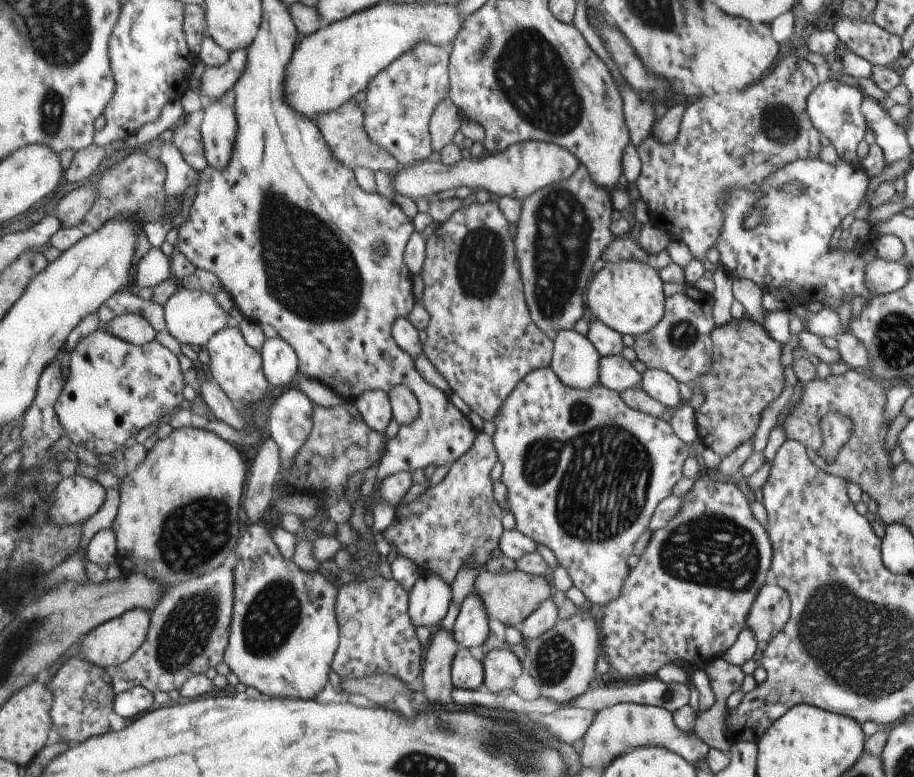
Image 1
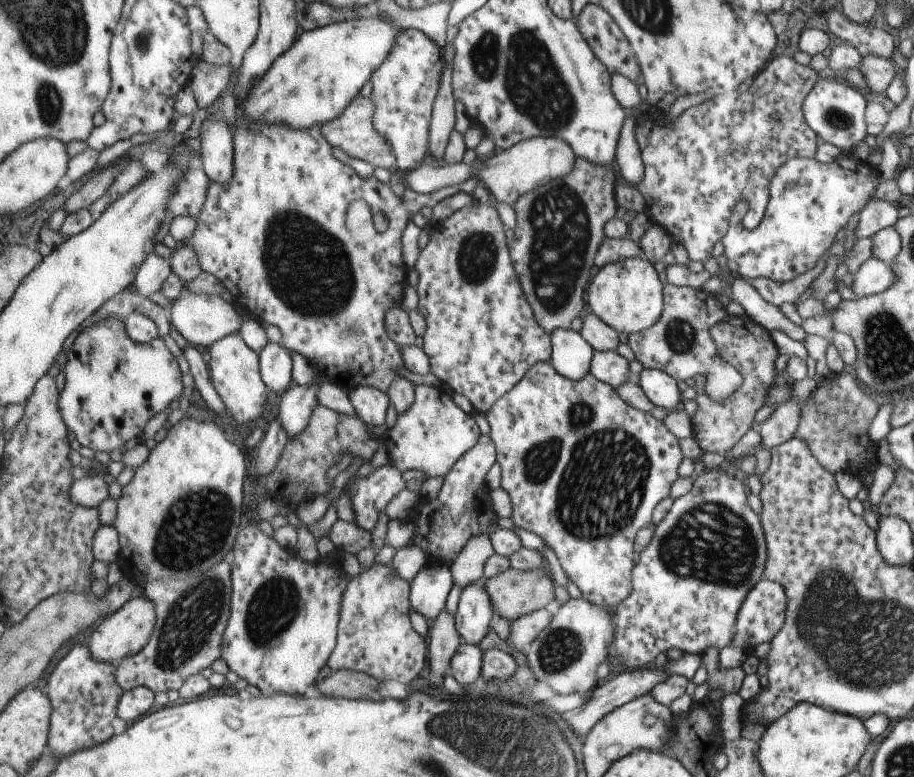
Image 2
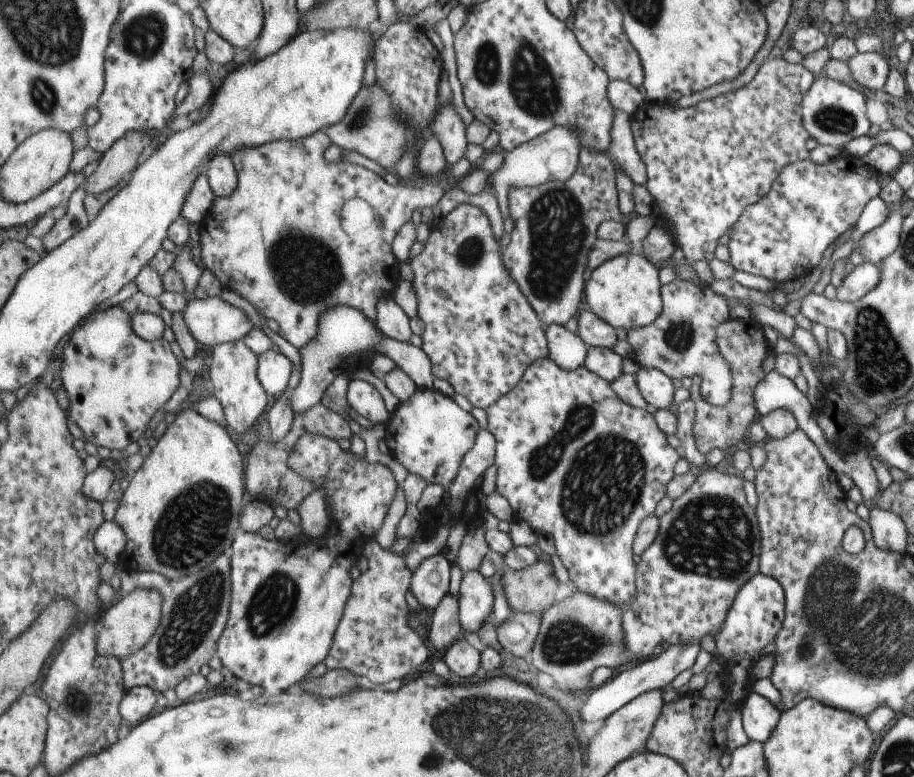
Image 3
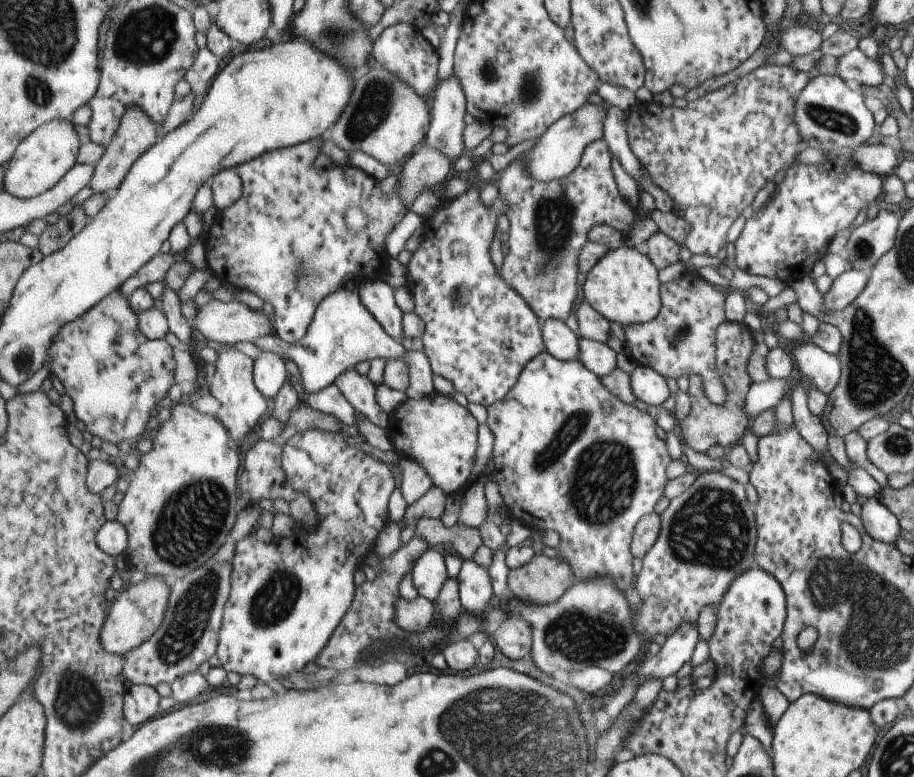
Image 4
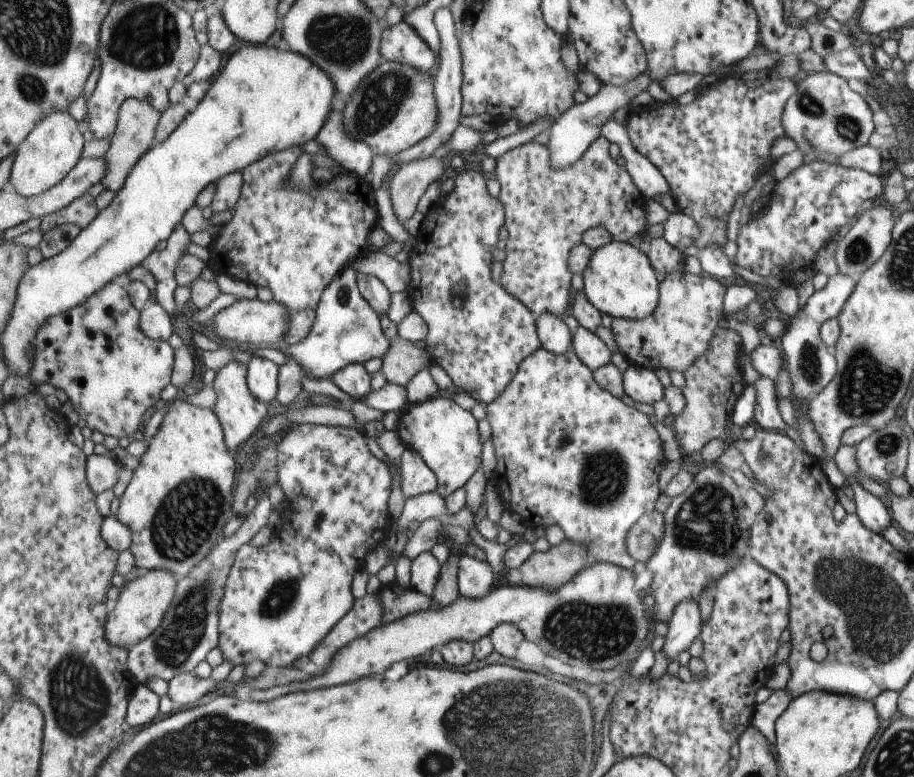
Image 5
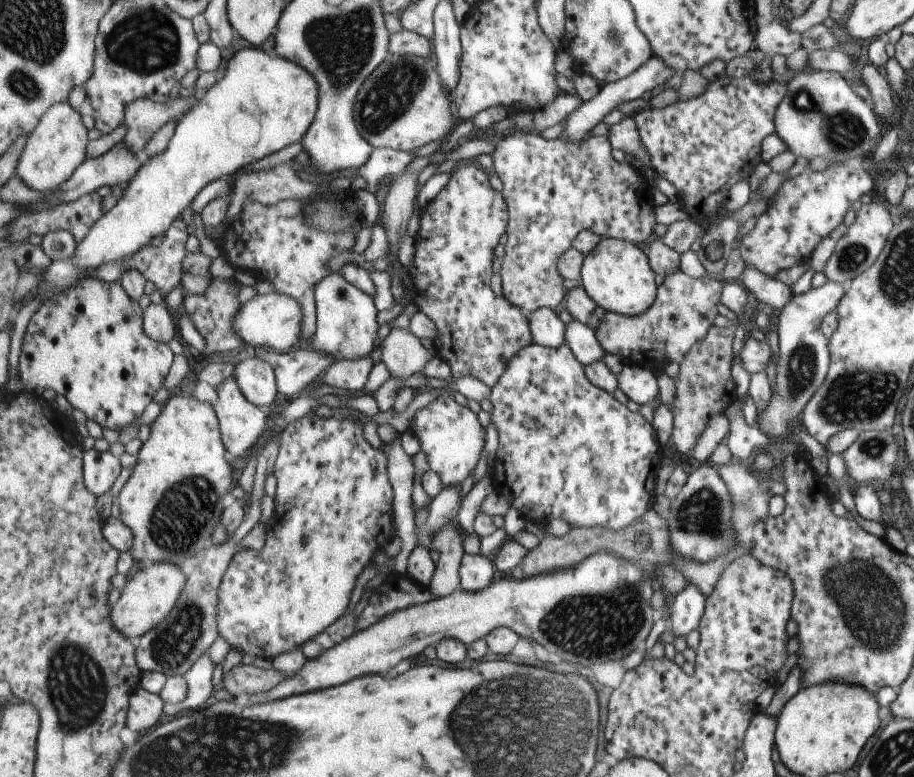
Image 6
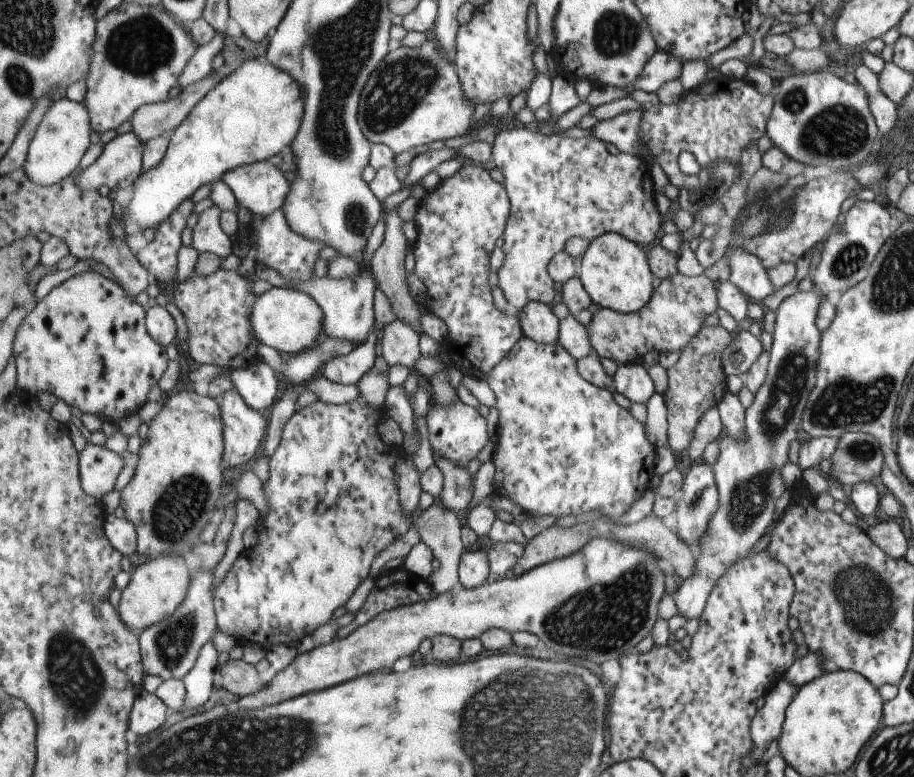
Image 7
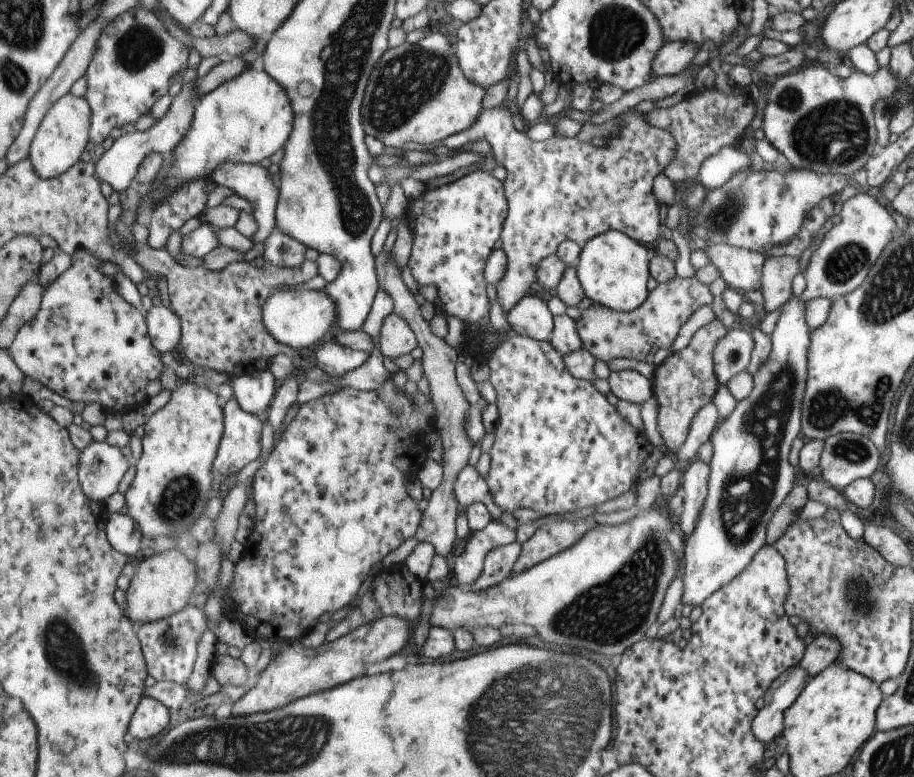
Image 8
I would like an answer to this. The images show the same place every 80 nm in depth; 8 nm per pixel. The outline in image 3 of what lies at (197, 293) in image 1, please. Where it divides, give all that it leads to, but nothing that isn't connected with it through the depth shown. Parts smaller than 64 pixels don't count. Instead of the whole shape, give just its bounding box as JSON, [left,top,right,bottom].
[183,296,256,350]

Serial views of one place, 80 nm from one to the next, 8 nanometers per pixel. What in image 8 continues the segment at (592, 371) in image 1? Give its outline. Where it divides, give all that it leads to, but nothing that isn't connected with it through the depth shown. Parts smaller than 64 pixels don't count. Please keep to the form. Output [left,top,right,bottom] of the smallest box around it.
[506,295,552,342]

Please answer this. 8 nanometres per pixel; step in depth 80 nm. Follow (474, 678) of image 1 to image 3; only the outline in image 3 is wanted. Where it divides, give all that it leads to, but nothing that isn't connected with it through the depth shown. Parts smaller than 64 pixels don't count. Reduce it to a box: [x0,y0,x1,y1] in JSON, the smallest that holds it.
[444,638,482,678]

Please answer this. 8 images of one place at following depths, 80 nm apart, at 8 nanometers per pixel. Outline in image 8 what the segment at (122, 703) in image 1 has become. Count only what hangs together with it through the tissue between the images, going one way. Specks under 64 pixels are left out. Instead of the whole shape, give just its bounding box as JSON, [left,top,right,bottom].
[130,697,169,740]

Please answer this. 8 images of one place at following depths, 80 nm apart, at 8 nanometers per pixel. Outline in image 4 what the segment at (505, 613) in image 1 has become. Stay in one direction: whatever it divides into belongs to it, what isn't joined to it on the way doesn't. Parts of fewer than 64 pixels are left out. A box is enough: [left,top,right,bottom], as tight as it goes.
[508,554,573,606]

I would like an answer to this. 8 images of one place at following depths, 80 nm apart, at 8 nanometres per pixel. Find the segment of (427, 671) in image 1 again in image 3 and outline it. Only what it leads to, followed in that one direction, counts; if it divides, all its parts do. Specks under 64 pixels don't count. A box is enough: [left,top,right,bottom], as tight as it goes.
[426,590,464,650]

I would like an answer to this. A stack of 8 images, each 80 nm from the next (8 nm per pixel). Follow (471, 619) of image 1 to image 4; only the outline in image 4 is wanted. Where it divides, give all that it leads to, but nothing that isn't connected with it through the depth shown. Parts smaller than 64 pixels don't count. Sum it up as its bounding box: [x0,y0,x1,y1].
[458,560,493,616]

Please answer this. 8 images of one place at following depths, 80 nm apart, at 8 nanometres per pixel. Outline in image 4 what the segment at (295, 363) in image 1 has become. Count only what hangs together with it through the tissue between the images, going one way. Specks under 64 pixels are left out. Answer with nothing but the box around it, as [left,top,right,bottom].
[255,352,287,399]

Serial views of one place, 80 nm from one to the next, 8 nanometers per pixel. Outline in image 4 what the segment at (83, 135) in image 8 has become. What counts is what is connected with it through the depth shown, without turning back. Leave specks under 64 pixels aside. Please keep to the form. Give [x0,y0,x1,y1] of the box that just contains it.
[4,120,82,199]

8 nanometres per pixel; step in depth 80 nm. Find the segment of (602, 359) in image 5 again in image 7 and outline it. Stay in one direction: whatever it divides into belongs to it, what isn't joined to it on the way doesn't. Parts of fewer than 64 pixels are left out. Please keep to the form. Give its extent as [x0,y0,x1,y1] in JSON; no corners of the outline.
[555,314,592,360]

